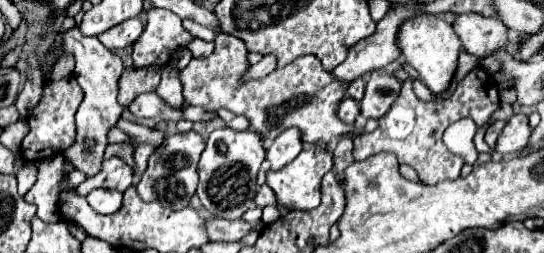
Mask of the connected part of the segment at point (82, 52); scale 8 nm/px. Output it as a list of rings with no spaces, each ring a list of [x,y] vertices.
[[[71,28],[65,36],[63,36],[65,44],[65,52],[73,52],[75,54],[75,76],[85,92],[85,100],[81,102],[79,110],[77,110],[77,138],[75,142],[63,152],[65,162],[69,162],[75,170],[83,172],[85,178],[93,178],[95,174],[101,172],[101,164],[103,164],[103,154],[105,148],[109,144],[107,134],[109,130],[117,124],[117,120],[121,118],[123,106],[119,106],[117,102],[117,92],[119,92],[119,78],[123,72],[123,62],[121,58],[107,50],[97,38],[91,36],[83,36],[79,32],[79,28]]]

